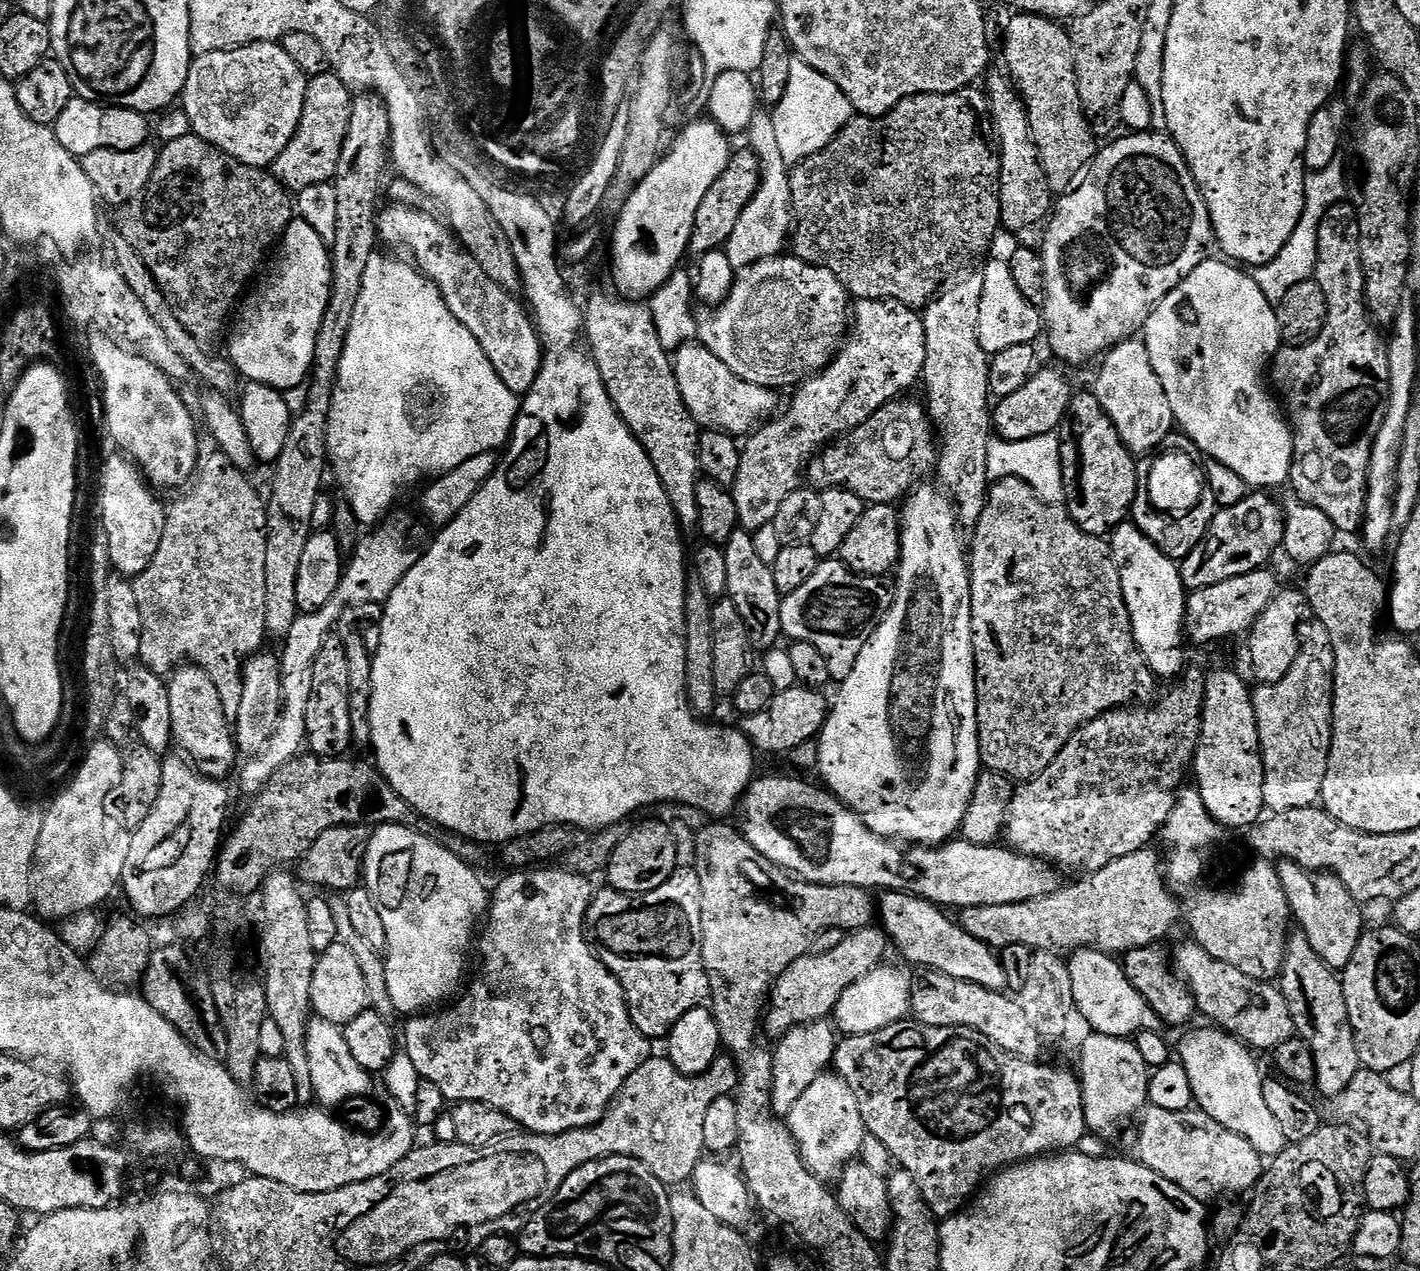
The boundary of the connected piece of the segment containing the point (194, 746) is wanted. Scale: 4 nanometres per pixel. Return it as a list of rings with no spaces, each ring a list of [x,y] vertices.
[[[181,666],[175,669],[167,685],[175,747],[203,776],[209,776],[211,780],[227,781],[232,767],[233,772],[237,767],[238,749],[233,725],[226,718],[222,698],[218,698],[218,686],[214,686],[207,674],[195,666]]]

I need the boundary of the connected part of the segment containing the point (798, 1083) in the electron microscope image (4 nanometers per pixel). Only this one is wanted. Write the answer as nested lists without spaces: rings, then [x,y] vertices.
[[[827,1019],[815,1020],[813,1024],[803,1024],[794,1030],[790,1030],[787,1034],[779,1037],[775,1041],[776,1048],[771,1049],[772,1053],[772,1111],[777,1116],[784,1118],[790,1110],[794,1110],[794,1102],[798,1102],[798,1098],[802,1098],[802,1094],[806,1094],[806,1090],[810,1090],[810,1086],[818,1077],[825,1075],[824,1068],[833,1063],[836,1057],[836,1046],[838,1043],[838,1032],[835,1027]]]

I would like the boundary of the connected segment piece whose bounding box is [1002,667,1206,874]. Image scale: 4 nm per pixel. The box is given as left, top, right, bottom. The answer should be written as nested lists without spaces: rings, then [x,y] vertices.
[[[1191,668],[1179,677],[1176,683],[1180,684],[1174,685],[1165,696],[1163,693],[1151,706],[1115,708],[1083,724],[1042,774],[1013,791],[1008,818],[1004,821],[1003,843],[1013,852],[1080,872],[1076,874],[1097,872],[1118,858],[1126,858],[1126,854],[1149,847],[1151,840],[1161,835],[1170,810],[1174,810],[1176,793],[1185,783],[1184,775],[1189,775],[1200,741],[1206,676],[1203,671]]]

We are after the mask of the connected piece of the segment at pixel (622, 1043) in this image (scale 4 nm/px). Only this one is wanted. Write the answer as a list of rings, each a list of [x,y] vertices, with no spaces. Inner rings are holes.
[[[540,866],[535,870],[516,870],[508,875],[512,876],[506,877],[497,886],[496,892],[494,888],[491,893],[486,923],[483,925],[482,935],[478,940],[481,956],[480,969],[477,970],[472,985],[470,985],[471,980],[467,985],[468,993],[466,993],[466,988],[463,995],[455,1002],[449,1003],[439,1010],[429,1011],[427,1014],[413,1015],[409,1019],[412,1021],[404,1028],[404,1036],[402,1032],[402,1048],[414,1062],[420,1079],[434,1082],[434,1086],[438,1086],[438,1090],[442,1090],[445,1101],[482,1102],[494,1110],[502,1110],[502,1114],[514,1118],[514,1122],[521,1129],[538,1136],[557,1136],[566,1134],[570,1130],[589,1128],[607,1114],[612,1101],[622,1090],[626,1078],[630,1078],[630,1074],[634,1074],[634,1070],[638,1070],[638,1066],[642,1066],[653,1055],[654,1044],[648,1037],[642,1035],[638,1026],[634,1026],[618,978],[614,978],[614,974],[610,974],[608,967],[598,959],[585,933],[584,919],[594,895],[593,881],[587,876],[569,872],[564,866]]]

